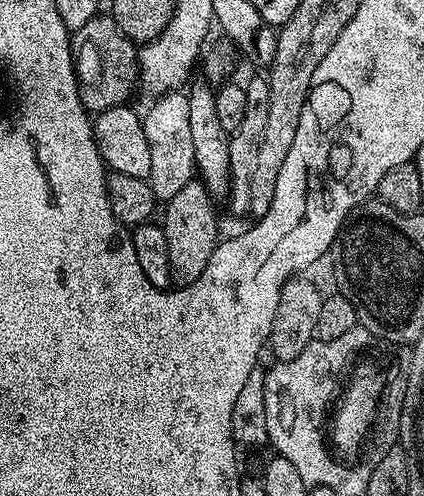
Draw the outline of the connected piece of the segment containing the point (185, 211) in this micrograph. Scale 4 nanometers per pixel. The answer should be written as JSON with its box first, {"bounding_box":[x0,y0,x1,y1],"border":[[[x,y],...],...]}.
{"bounding_box":[160,181,220,285],"border":[[[191,181],[180,189],[180,193],[176,193],[176,197],[165,200],[166,216],[160,219],[160,226],[164,237],[168,237],[168,261],[175,284],[194,285],[205,276],[208,261],[220,242],[214,203],[215,200],[200,181]]]}

